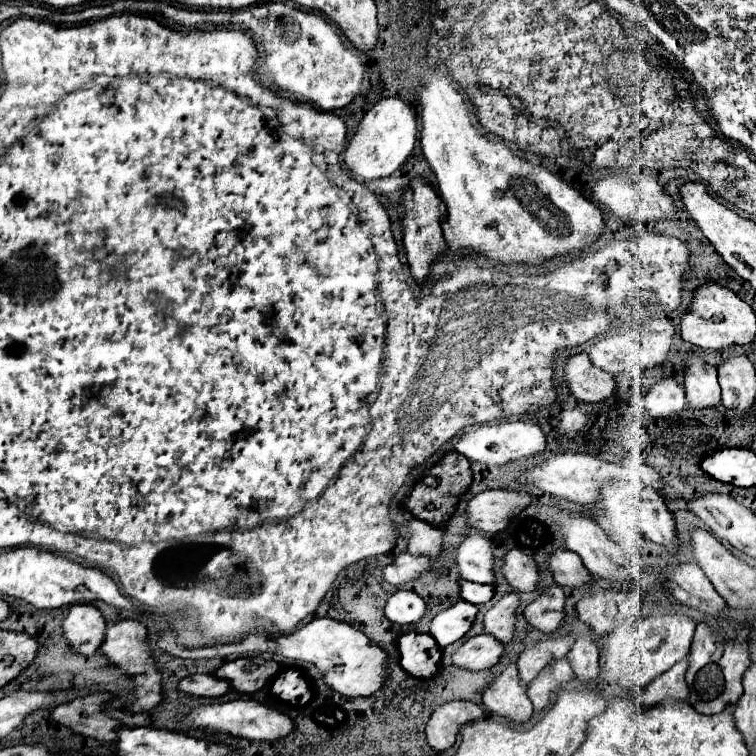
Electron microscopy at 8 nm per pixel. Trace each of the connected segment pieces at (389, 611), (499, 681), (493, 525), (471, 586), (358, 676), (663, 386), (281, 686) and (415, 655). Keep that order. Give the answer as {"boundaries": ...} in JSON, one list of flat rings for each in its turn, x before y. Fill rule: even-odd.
{"boundaries":[[[396,591,392,597,388,597,384,615,392,623,400,625,410,625,422,619,426,611,426,603,414,593,414,591]],[[508,663,506,669,494,679,494,683,484,691,482,703,488,711,504,715,512,721,528,721,532,717,532,703,522,687,516,663]],[[484,491,472,497,466,505,466,523,482,533,494,535,508,527,508,521,532,501,526,493,514,491]],[[458,581,458,595,460,595,460,599,464,599,468,603,482,605,492,599,492,593,494,593,492,585,476,585,470,581]],[[312,619,308,625,290,635,282,635,278,639,262,637,260,645,264,645,264,649,260,647,260,651,272,651,294,661,310,661,324,673,324,683,344,697,368,697,378,691,380,685,388,679,386,653,352,625,334,619]],[[662,377,648,389,646,409,650,417,654,419,660,419,660,417,666,419,666,417,680,415,684,405,686,405,686,393,678,379]],[[284,667,270,683,270,693,278,697,282,703,304,707,312,699,312,691,308,685,308,679,302,675,302,671,294,667]],[[406,631,396,637,396,649,400,653,400,665,412,677,430,679,440,665,440,649,428,633]]]}

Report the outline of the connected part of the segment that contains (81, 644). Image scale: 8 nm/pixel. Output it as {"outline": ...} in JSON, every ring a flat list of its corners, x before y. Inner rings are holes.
{"outline":[[72,605,62,621,62,635,74,653,94,655,104,637,104,619,94,605]]}

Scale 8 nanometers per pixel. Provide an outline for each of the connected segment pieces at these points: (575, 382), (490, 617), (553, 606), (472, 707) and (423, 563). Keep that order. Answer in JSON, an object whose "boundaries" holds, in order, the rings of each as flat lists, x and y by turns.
{"boundaries":[[[586,353,568,357,562,381,576,399,586,403,604,401,614,393,614,377,598,367,592,367]],[[506,593,486,615,484,615,484,633,496,637,498,641,506,643,512,639,514,631,514,613,518,609,518,595]],[[558,585,546,587,542,595,538,595,524,609,524,619,544,633,552,633,564,619,564,593]],[[446,701,434,709,426,725,428,745,436,751,444,751,454,745,462,725,484,715,484,709,472,701]],[[404,551,396,555,394,561,382,569,382,579,392,585,404,585,416,579,428,567,430,567,430,559,426,555,412,555]]]}

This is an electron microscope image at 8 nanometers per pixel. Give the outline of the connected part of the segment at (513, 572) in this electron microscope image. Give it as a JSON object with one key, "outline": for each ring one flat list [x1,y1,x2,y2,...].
{"outline":[[520,549,506,551,502,559,502,575,516,591,534,591,538,583,538,567,532,557,522,553]]}

